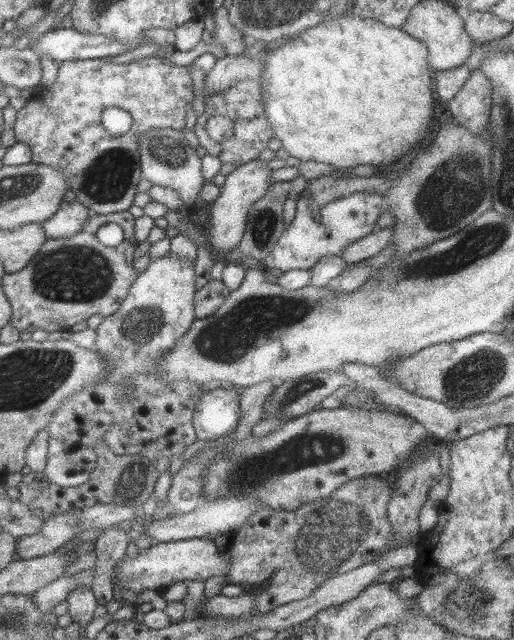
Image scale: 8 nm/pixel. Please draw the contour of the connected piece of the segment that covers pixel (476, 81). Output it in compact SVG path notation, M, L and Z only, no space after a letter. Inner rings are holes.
M472 70L464 85L448 101L448 111L460 127L470 133L484 133L489 120L490 82L481 71Z

